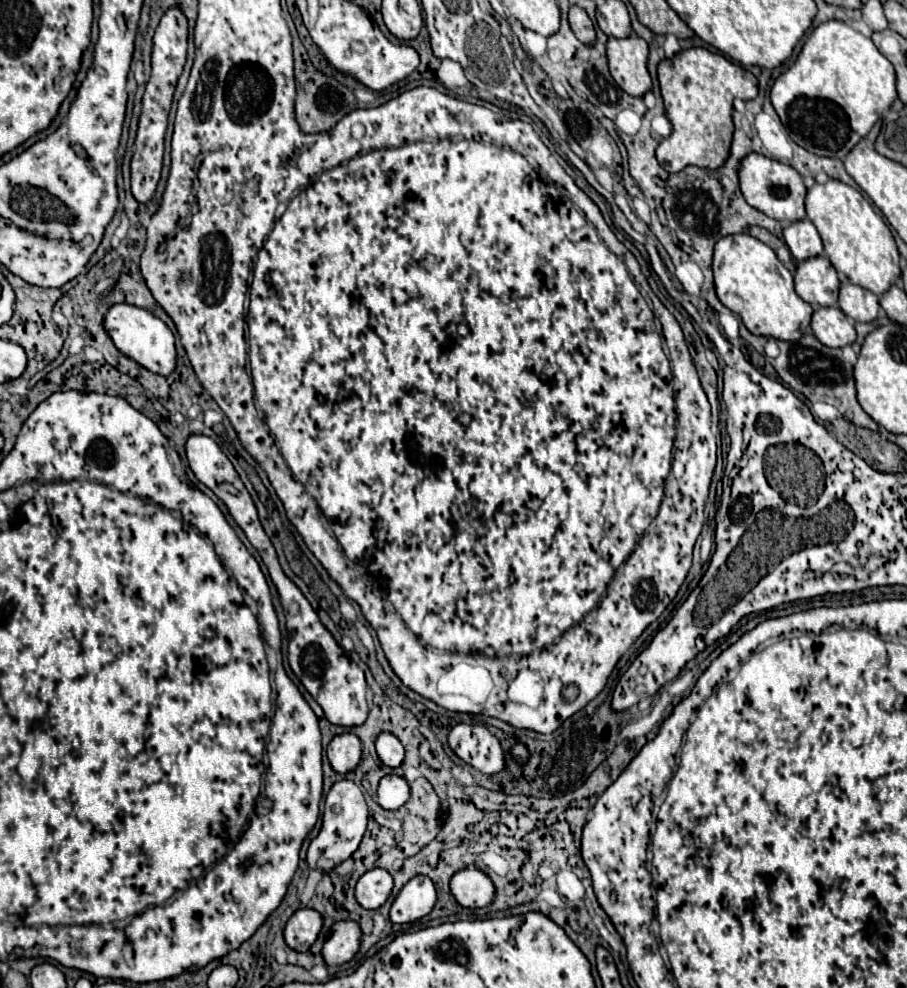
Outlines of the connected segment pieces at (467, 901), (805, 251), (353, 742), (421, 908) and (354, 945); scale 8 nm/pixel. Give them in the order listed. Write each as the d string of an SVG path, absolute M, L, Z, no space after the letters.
M478 868L458 870L450 878L450 890L456 902L464 908L484 908L494 898L492 880Z
M808 218L788 224L782 234L784 234L784 242L788 244L792 256L798 262L804 262L806 258L812 256L820 256L824 252L818 230Z
M340 734L336 736L330 746L326 748L328 760L332 764L332 770L338 774L348 774L352 772L358 762L360 762L360 754L362 754L362 744L354 734Z
M414 876L410 882L404 884L396 900L390 908L390 920L394 924L414 922L434 908L436 902L436 888L428 876Z
M350 920L334 922L330 938L322 946L322 958L328 966L350 962L360 946L360 926Z

